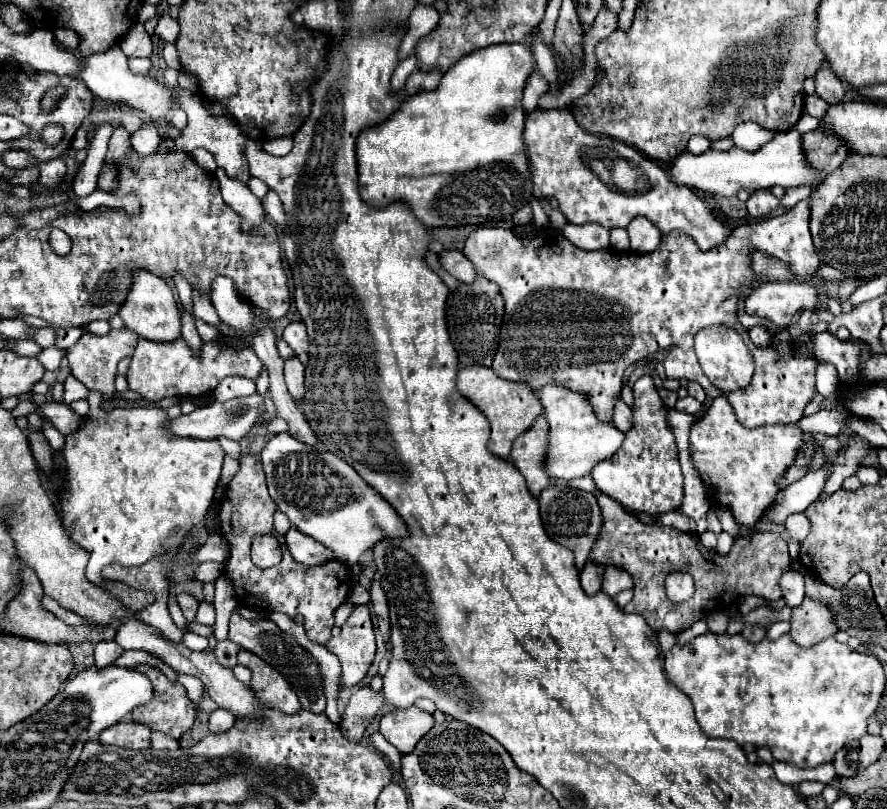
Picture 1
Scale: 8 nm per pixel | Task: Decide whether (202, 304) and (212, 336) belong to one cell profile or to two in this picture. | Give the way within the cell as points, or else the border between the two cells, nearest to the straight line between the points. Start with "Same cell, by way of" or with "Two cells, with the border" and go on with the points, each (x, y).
Two cells, with the border (195, 319), (203, 320), (206, 324), (209, 324), (210, 326), (213, 326), (214, 328), (218, 329)

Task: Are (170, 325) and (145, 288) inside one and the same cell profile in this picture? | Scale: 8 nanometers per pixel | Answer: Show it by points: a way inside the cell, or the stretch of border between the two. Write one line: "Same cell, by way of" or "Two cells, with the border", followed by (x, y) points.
Same cell, by way of (171, 312)

